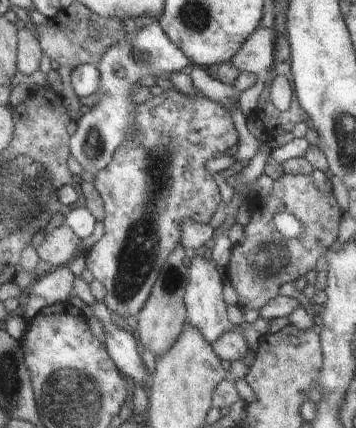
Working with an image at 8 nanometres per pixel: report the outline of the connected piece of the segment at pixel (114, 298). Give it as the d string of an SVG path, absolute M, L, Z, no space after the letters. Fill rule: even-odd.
M175 87L164 90L162 95L152 96L143 104L137 105L137 120L139 131L132 132L133 137L127 138L124 145L115 152L111 163L92 179L104 201L105 232L86 253L86 268L96 281L106 287L107 293L103 302L121 324L125 323L127 317L138 315L146 305L172 248L180 244L179 223L184 218L209 223L220 203L220 191L214 181L214 175L204 169L204 163L208 159L224 155L230 147L236 145L236 129L229 111L197 92L192 99ZM154 161L158 161L162 171L148 171L154 167Z

